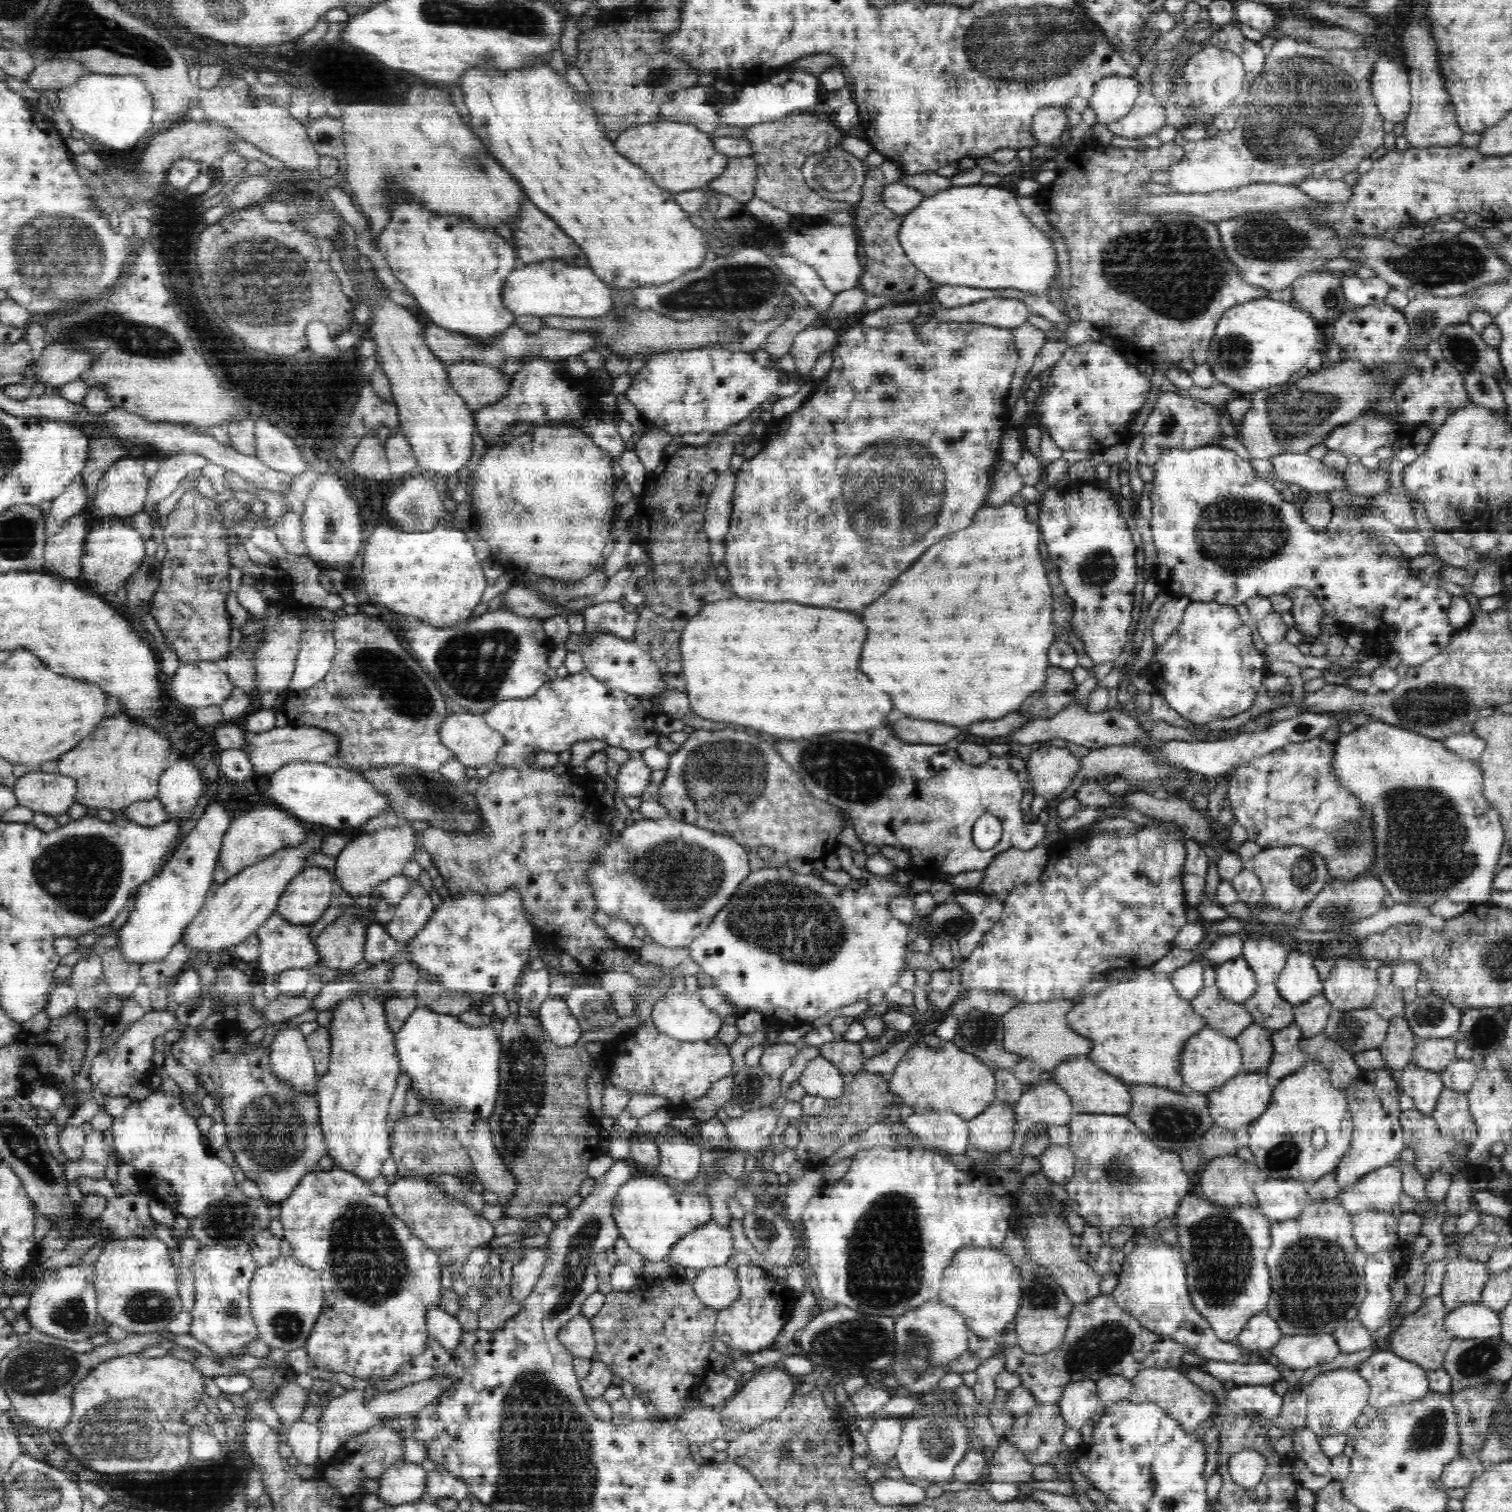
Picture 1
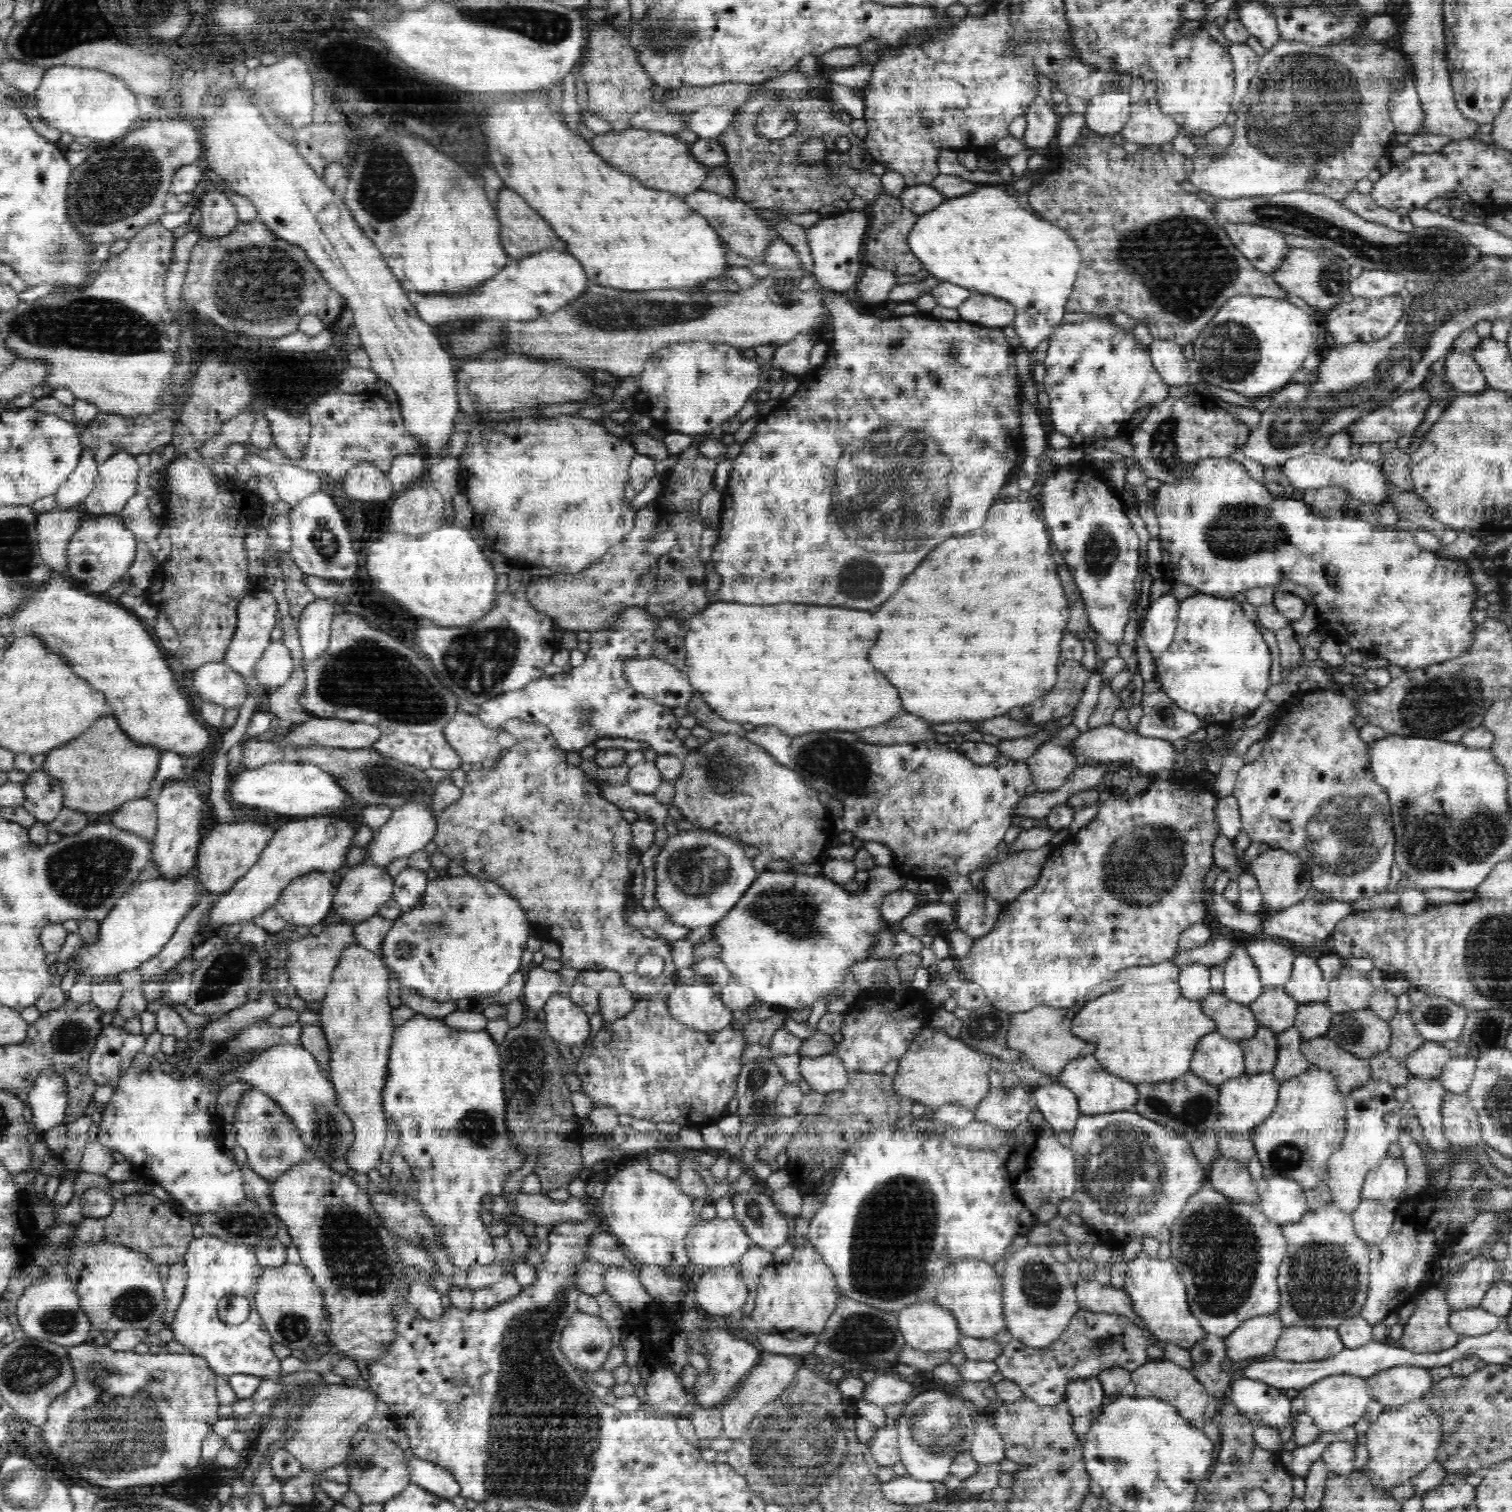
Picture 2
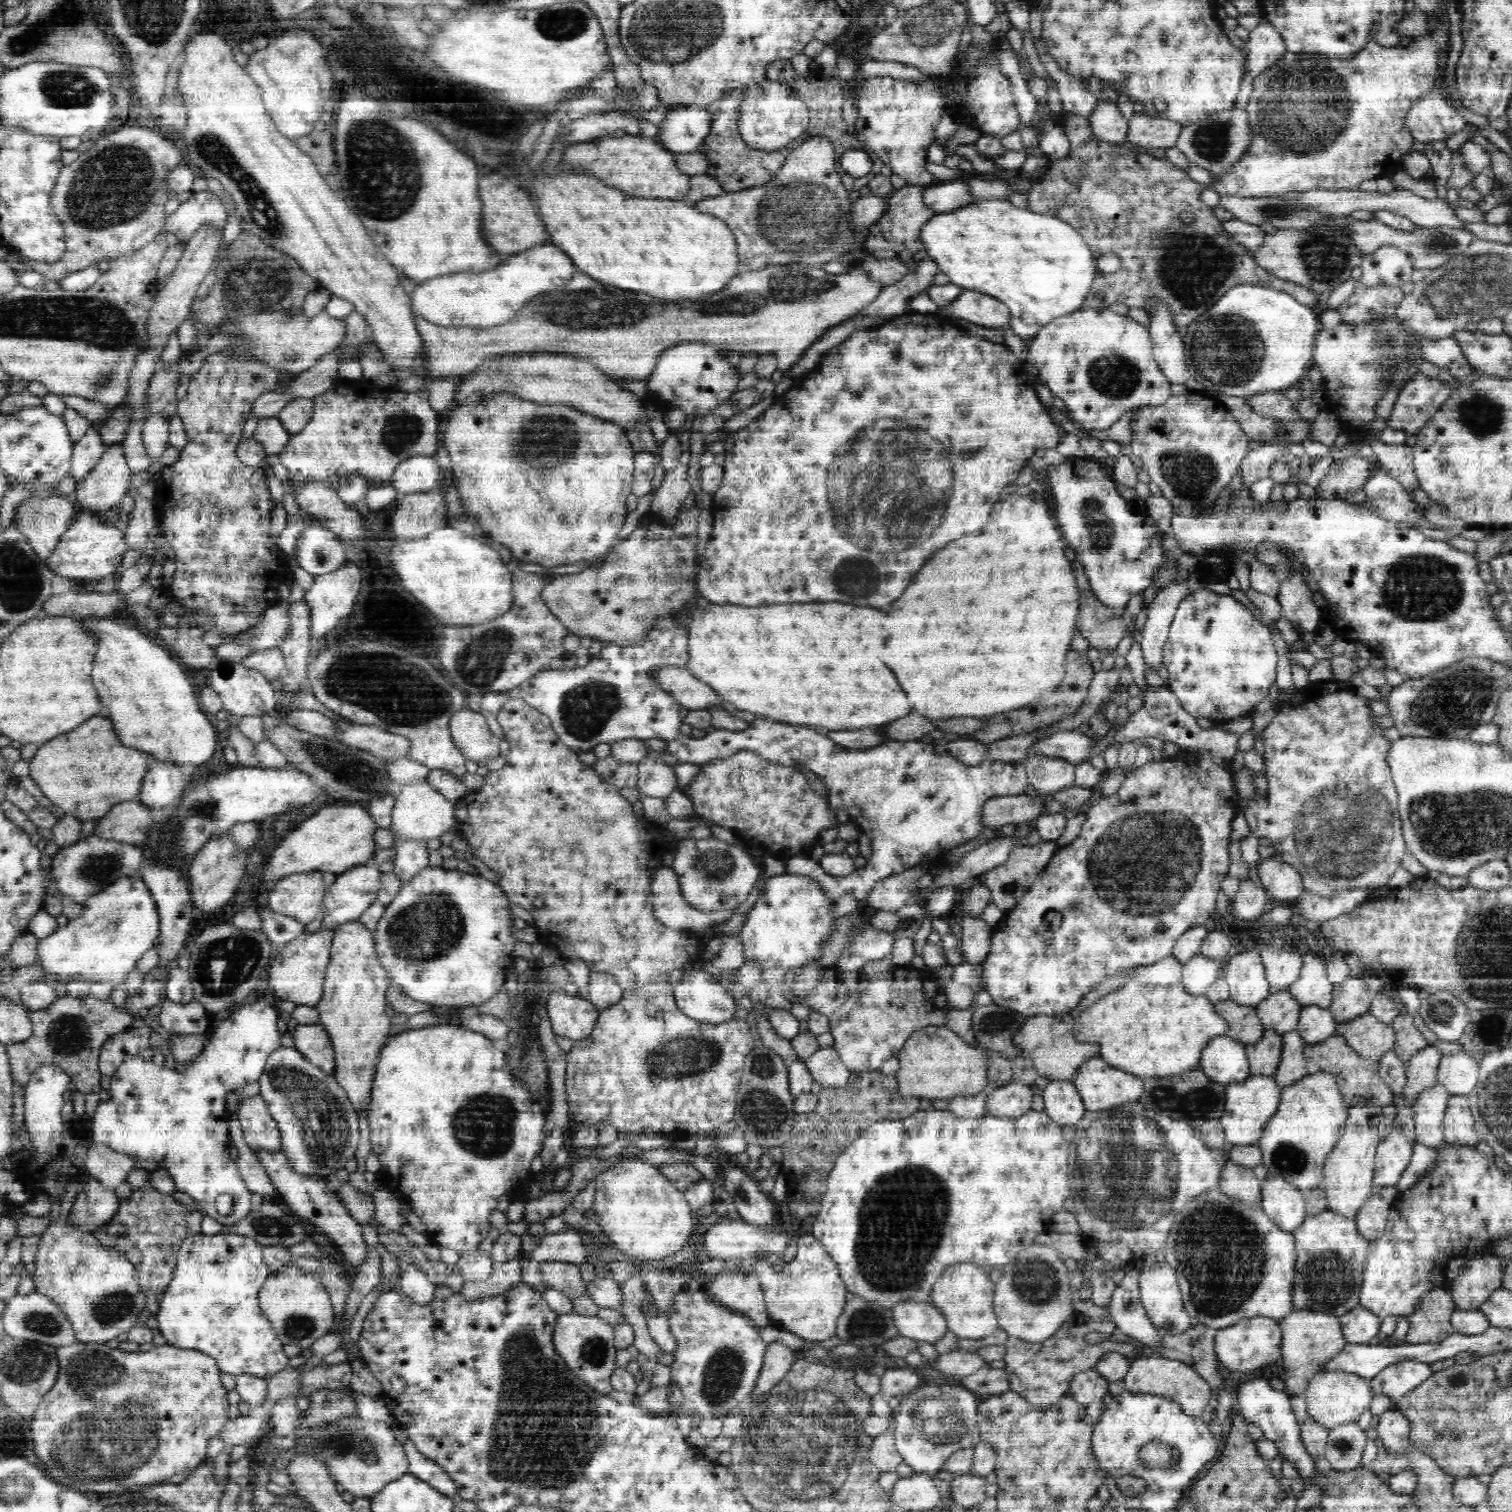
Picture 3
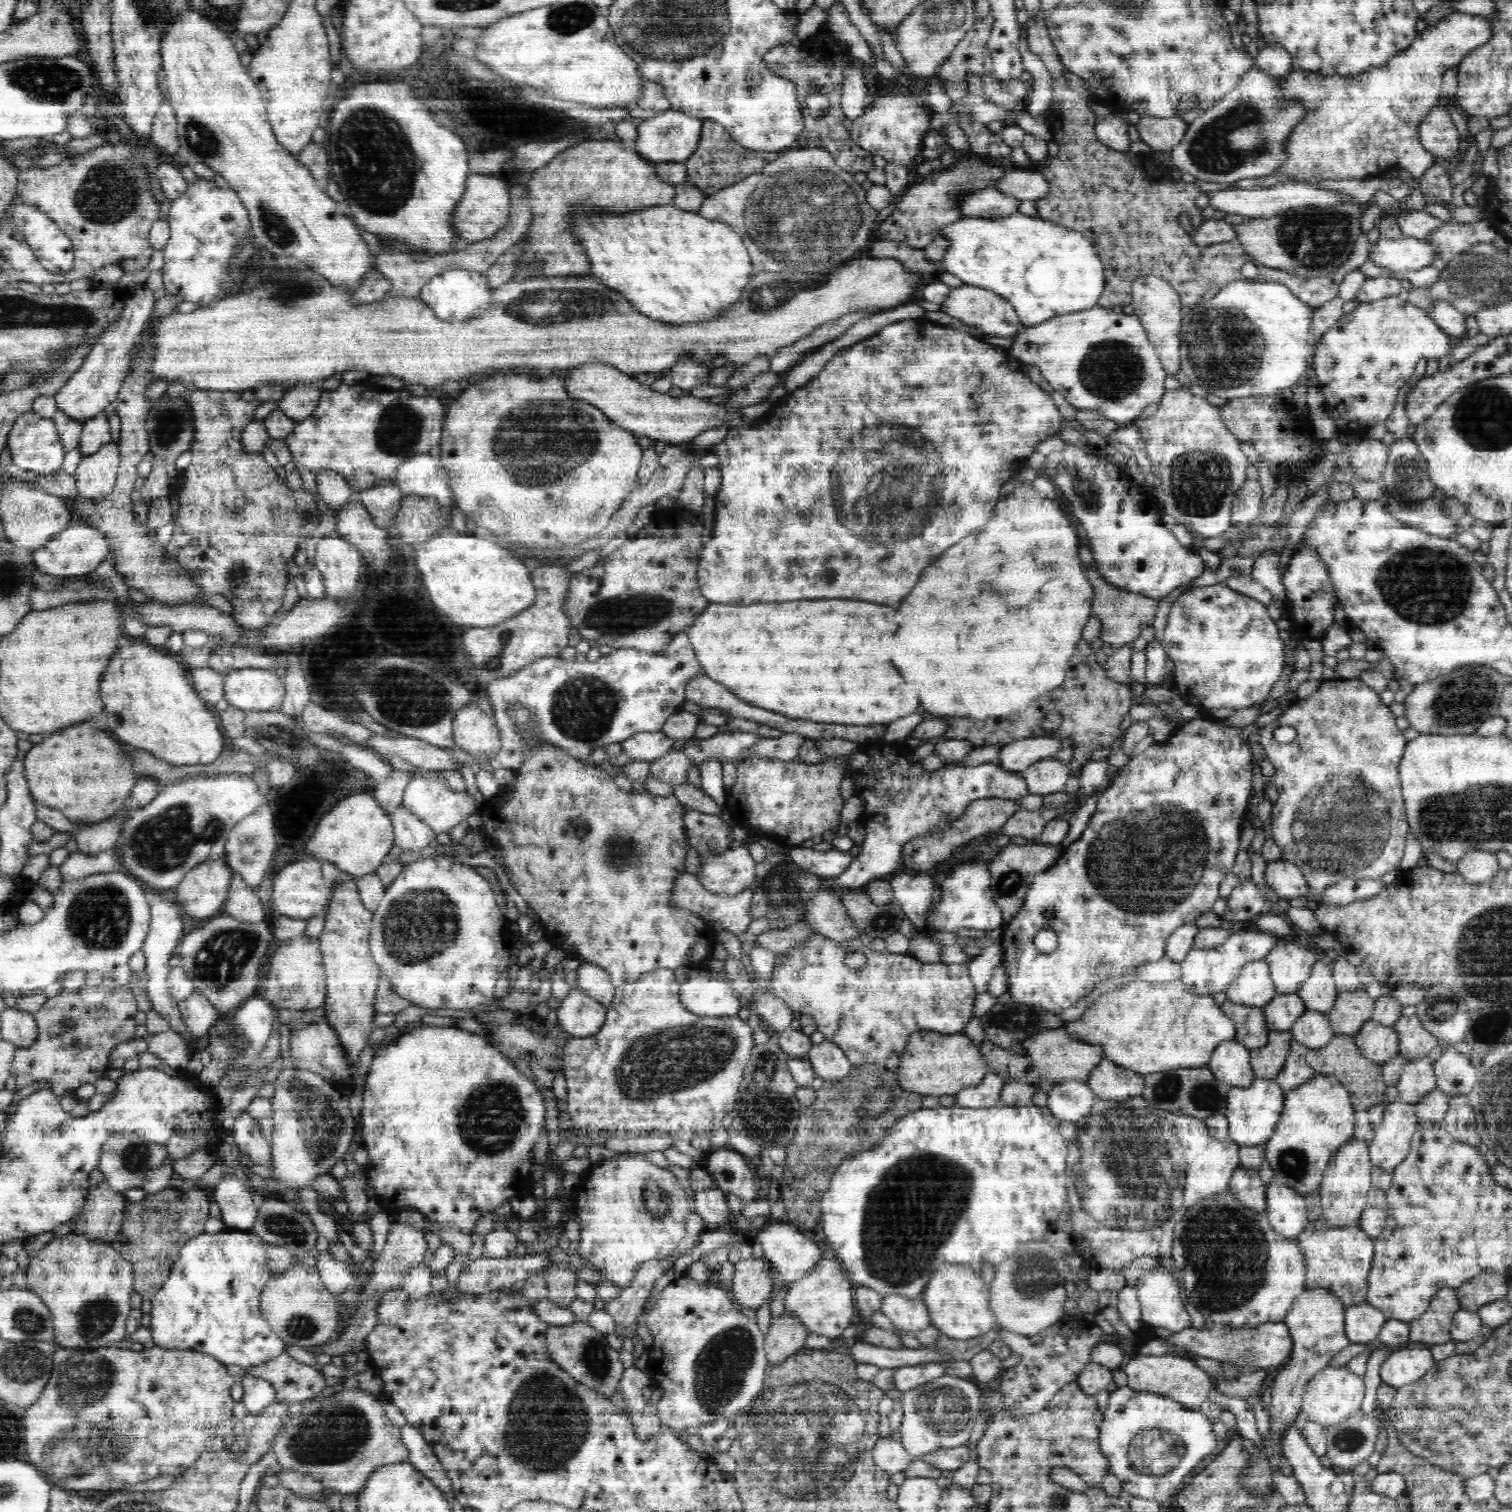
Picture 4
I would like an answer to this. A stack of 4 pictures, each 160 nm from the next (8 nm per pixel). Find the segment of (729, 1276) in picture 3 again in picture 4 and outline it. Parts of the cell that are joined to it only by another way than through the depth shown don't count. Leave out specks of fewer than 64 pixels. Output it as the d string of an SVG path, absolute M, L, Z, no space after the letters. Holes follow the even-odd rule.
M764 1257L740 1259L735 1264L730 1296L739 1307L756 1311L770 1298L774 1290L770 1265Z

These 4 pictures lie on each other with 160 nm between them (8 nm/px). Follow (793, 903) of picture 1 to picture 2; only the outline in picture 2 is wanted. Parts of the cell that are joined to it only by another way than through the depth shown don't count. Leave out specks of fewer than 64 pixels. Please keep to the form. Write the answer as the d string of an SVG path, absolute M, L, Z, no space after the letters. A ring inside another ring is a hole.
M876 866L869 871L868 886L854 894L834 881L821 875L807 875L790 872L764 870L745 892L732 911L714 924L712 942L719 944L718 958L726 965L732 978L742 986L750 988L758 1001L773 1005L778 1010L814 1007L821 999L835 996L836 990L845 982L852 985L851 966L859 961L874 957L874 936L880 928L891 927L880 913L884 896L902 890L906 876L893 870L891 866Z

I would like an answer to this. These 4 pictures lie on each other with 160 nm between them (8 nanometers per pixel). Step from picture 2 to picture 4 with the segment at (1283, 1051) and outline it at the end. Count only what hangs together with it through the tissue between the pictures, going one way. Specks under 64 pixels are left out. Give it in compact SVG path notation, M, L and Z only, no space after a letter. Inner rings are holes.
M1292 1040L1289 1048L1285 1067L1278 1073L1274 1080L1283 1089L1284 1092L1294 1091L1294 1088L1299 1088L1304 1083L1308 1083L1313 1079L1317 1072L1306 1062L1305 1054L1309 1048L1296 1041Z

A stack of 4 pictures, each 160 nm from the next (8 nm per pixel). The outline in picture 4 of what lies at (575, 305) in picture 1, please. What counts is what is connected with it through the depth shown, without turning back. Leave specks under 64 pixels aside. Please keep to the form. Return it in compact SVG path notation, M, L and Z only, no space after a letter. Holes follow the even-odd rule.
M452 268L440 273L422 287L419 294L420 300L426 306L429 306L438 318L442 320L463 320L472 315L479 315L487 307L493 289L492 286L488 285L488 278L485 275L460 268Z

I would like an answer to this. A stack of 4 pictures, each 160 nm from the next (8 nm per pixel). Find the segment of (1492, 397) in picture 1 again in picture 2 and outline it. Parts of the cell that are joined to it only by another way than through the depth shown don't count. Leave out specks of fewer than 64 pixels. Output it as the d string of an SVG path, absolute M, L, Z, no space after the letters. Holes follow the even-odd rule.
M1451 348L1445 355L1444 371L1452 386L1461 393L1483 392L1488 389L1482 369L1470 354Z

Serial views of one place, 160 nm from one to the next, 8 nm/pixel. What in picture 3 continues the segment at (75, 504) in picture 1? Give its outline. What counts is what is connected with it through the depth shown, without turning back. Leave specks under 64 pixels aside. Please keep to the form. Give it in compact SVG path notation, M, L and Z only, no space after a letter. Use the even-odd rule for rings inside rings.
M94 425L84 434L82 440L74 444L70 475L74 477L76 488L98 464L99 457L103 455L106 447Z

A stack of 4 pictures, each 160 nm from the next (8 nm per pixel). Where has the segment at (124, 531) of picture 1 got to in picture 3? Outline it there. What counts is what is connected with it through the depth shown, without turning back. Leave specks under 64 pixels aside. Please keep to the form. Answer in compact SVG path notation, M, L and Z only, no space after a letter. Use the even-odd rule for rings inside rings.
M80 511L45 563L55 574L76 579L75 586L79 583L79 587L85 587L85 590L101 589L108 586L109 579L120 570L122 559L128 550L125 535L117 527L108 526L89 511Z

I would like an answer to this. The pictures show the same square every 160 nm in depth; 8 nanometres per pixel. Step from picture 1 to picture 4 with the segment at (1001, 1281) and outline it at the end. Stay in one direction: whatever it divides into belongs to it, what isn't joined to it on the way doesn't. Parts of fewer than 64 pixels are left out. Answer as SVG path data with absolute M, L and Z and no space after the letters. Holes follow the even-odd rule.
M944 1264L927 1282L922 1299L927 1306L930 1320L942 1334L952 1339L964 1340L980 1336L999 1328L997 1318L989 1305L989 1285L984 1284L980 1274L962 1264Z

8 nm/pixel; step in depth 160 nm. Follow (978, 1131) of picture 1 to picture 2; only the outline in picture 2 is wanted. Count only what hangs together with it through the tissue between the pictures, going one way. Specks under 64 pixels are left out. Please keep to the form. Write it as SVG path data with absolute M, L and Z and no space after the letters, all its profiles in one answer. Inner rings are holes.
M1024 1084L1008 1089L991 1088L989 1094L975 1108L975 1120L1009 1131L1028 1120L1033 1102L1032 1090Z

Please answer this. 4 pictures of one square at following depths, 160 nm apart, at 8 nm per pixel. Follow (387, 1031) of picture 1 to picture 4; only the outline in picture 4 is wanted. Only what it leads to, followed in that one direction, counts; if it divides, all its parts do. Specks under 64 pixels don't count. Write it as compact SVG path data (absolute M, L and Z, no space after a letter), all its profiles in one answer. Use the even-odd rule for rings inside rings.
M342 882L334 892L332 902L328 902L322 934L318 936L327 985L327 996L323 1005L328 1019L326 1024L336 1031L352 1067L356 1066L362 1050L369 1046L370 1034L377 1028L373 1005L382 977L369 949L373 916L374 913L361 900L354 882Z

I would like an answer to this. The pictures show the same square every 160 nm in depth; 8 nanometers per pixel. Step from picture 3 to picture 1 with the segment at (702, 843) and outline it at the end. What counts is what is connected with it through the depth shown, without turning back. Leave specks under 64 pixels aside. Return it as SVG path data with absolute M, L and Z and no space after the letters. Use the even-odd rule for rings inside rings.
M665 814L657 819L634 821L633 824L626 825L624 830L621 830L607 843L600 845L597 848L597 861L589 868L587 883L593 890L598 911L607 914L610 918L619 918L619 920L623 920L631 924L631 926L642 926L642 928L646 929L647 941L655 942L660 946L666 946L666 948L684 948L684 946L688 947L697 936L700 936L700 934L705 931L706 927L710 926L717 912L729 902L740 884L748 878L750 871L751 868L747 852L742 848L742 845L738 844L733 838L723 835L722 833L683 823Z

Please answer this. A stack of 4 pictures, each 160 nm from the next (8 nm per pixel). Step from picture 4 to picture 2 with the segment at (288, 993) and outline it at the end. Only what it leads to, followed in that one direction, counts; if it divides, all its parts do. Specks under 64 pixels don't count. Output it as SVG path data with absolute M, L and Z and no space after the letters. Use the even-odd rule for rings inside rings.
M330 923L324 930L317 934L309 934L302 937L300 942L285 942L284 948L288 946L290 960L286 964L288 974L290 974L290 984L296 988L298 997L305 1002L322 1001L327 994L327 986L330 985L331 977L339 964L340 954L343 948L356 940L354 937L353 926L350 923Z

